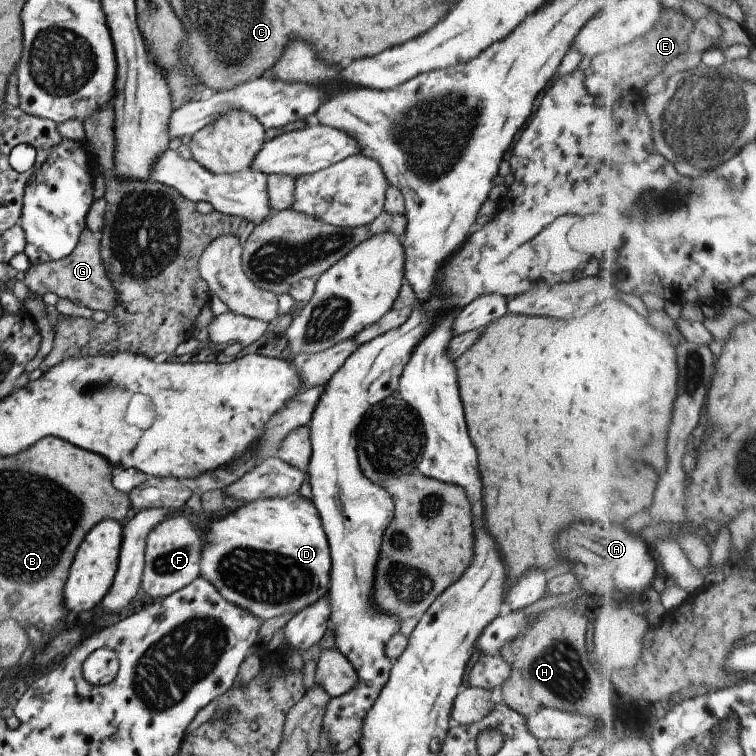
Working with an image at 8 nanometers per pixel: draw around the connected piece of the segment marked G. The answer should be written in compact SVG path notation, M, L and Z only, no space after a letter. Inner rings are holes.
M86 227L82 230L82 236L80 236L76 248L68 256L30 266L25 272L23 282L28 286L30 292L34 292L38 296L54 292L60 298L77 301L79 305L86 306L93 311L105 310L110 313L120 304L116 288L112 288L112 280L103 266L100 239Z

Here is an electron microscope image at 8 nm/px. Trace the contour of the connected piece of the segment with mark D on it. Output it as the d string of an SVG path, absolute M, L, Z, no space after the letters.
M300 494L262 498L218 518L206 515L196 520L202 533L200 577L213 584L224 600L252 612L262 622L282 614L298 613L327 594L332 560L321 518L312 499Z

